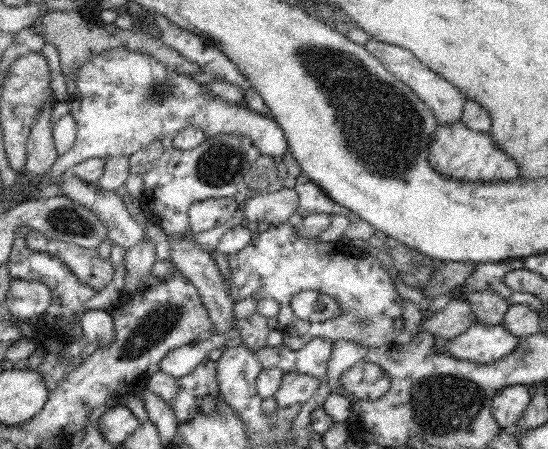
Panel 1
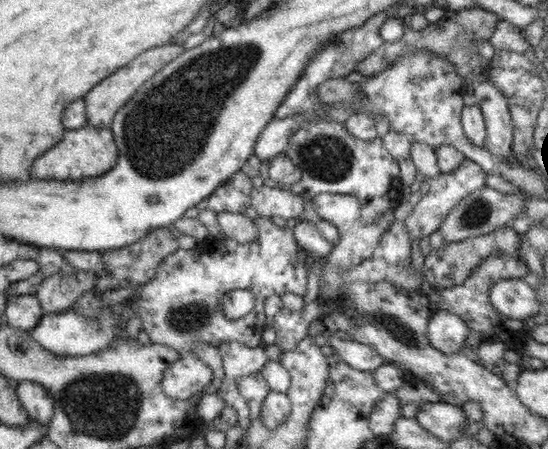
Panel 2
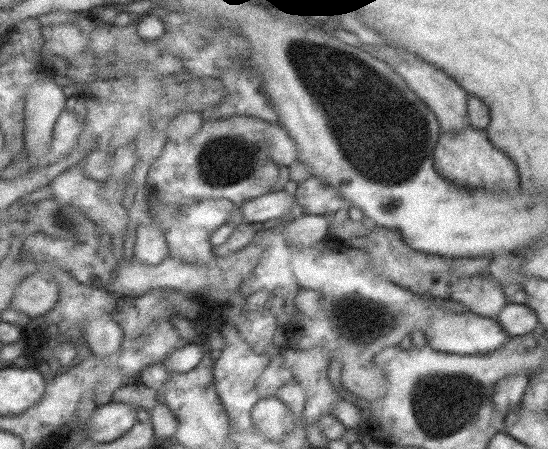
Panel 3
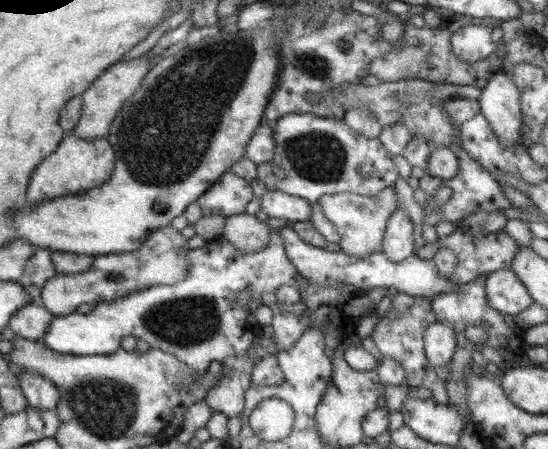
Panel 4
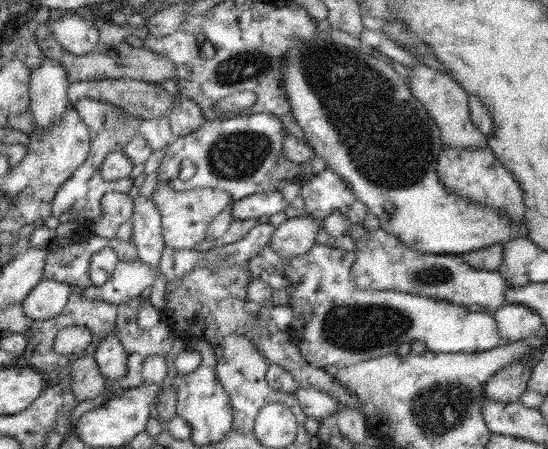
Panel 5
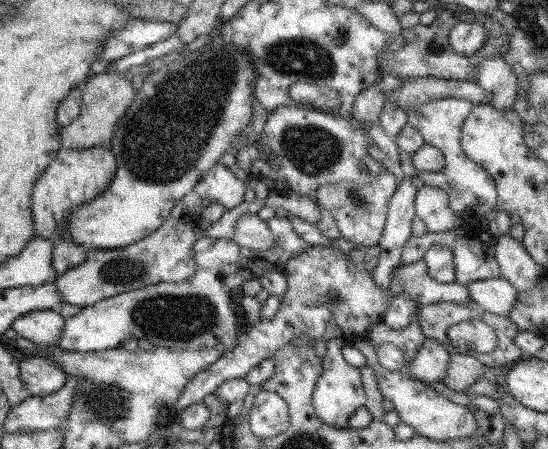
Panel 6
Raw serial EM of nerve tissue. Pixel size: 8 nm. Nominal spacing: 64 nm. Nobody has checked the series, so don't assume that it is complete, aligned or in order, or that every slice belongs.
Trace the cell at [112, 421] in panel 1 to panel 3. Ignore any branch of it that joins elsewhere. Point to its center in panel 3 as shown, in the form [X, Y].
[108, 423]

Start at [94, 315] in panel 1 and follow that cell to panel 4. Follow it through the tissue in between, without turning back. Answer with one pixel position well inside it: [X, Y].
[439, 341]

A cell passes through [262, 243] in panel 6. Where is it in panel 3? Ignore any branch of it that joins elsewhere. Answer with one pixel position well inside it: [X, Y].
[307, 231]

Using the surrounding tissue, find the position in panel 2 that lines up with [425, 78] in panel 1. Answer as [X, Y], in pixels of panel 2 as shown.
[124, 79]

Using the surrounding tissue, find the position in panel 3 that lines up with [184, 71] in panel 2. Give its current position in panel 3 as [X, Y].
[363, 70]

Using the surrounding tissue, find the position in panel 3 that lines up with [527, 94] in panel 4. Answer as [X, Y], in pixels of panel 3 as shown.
[17, 92]

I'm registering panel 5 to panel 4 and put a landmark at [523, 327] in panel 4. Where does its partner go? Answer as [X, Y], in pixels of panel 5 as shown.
[25, 333]

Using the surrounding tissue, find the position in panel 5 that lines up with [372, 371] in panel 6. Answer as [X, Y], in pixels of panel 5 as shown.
[171, 379]

